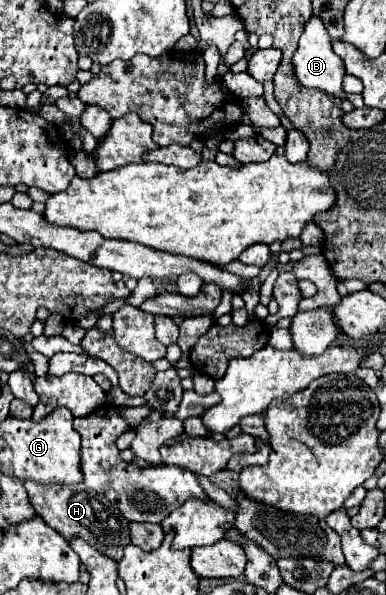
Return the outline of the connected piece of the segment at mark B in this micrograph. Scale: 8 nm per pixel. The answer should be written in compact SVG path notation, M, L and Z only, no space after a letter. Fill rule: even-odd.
M312 16L308 22L306 22L306 28L300 36L300 42L298 42L298 48L294 52L294 58L292 58L292 68L294 68L294 74L298 78L298 82L306 88L320 88L328 94L342 94L342 78L346 76L346 70L342 66L342 58L338 58L332 50L332 42L330 42L330 36L322 24L322 20L318 16Z

